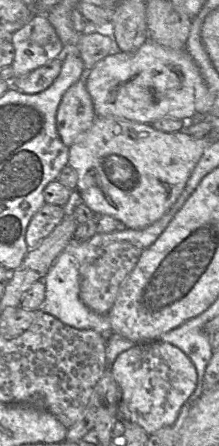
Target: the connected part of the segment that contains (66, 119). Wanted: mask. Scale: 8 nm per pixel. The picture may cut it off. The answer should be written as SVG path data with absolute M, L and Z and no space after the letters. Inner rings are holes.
M82 78L65 92L57 110L57 131L64 145L70 147L91 128L96 117L92 98Z

